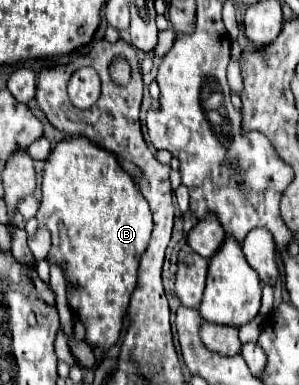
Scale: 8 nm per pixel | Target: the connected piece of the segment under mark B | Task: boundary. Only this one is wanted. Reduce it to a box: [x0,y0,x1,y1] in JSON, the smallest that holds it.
[37,136,153,348]

